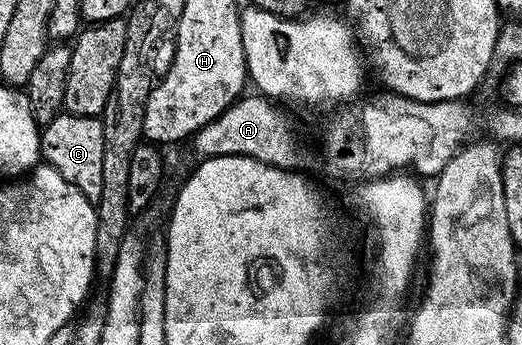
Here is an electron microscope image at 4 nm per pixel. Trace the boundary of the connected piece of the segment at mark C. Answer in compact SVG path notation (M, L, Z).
M61 111L40 131L40 156L66 183L78 187L93 203L102 195L102 123L100 117L83 117Z

